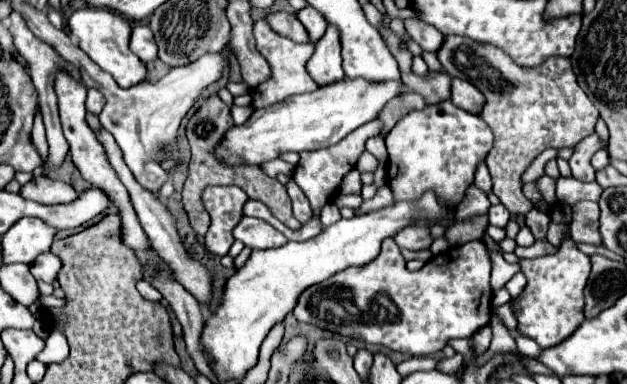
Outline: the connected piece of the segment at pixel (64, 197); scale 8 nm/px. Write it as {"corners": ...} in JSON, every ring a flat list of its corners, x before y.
{"corners":[[48,176,30,180,28,184,22,186,20,194,40,204,68,204,80,196,80,192,72,184,64,180,52,180]]}

